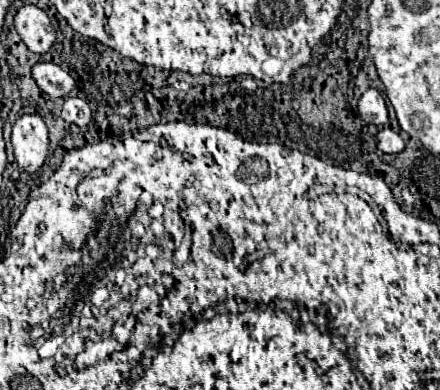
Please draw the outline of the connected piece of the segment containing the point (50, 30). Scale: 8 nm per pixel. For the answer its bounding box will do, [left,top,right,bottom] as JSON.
[14,5,56,53]

